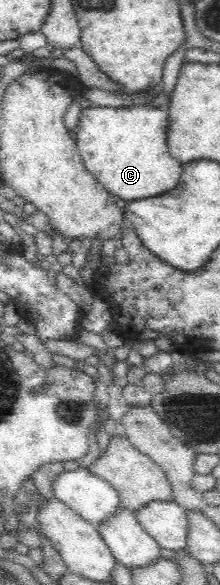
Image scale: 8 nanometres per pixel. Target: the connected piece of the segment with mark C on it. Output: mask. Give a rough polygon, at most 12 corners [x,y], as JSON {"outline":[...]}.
{"outline":[[148,103],[81,110],[86,170],[126,203],[180,182],[169,115]]}

